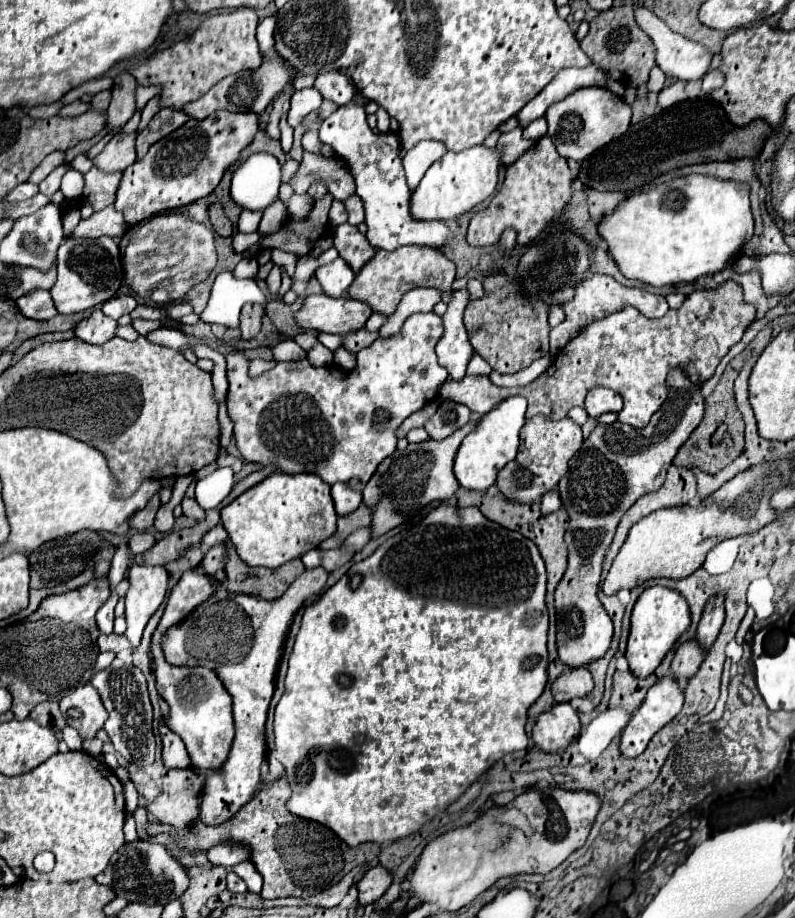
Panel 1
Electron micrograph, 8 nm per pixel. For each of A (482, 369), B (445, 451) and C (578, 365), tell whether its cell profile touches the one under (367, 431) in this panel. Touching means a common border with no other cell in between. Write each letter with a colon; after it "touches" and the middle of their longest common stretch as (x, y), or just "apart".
A: apart
B: touches (377, 467)
C: touches (439, 388)

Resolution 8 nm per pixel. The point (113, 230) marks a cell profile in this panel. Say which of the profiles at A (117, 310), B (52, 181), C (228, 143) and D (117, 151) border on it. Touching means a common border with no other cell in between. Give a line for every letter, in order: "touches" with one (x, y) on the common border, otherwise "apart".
A: apart
B: apart
C: touches (117, 211)
D: apart

